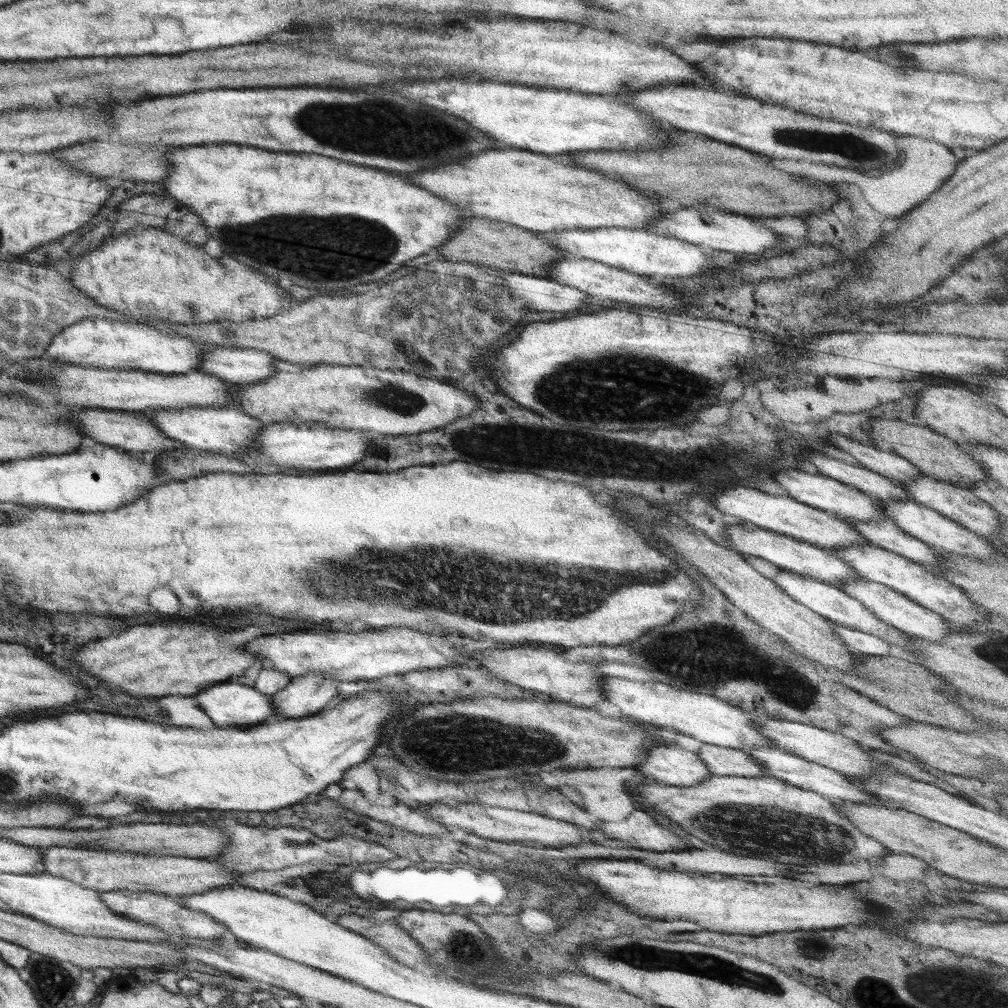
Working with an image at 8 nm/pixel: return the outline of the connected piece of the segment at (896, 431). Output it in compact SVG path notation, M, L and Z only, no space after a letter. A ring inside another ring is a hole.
M876 418L870 422L869 432L873 439L881 438L889 442L894 449L894 454L906 458L930 478L967 489L972 488L976 482L985 482L990 479L986 469L972 461L971 455L964 450L964 446L961 447L956 441L940 435L930 427L900 420Z

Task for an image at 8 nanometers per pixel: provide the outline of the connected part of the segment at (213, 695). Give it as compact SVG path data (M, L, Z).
M237 680L217 683L199 691L195 697L200 708L210 716L214 724L252 724L267 722L276 716L272 707L272 695L262 693Z

